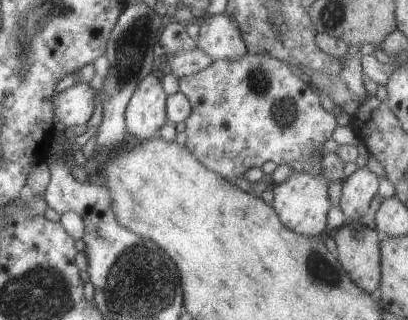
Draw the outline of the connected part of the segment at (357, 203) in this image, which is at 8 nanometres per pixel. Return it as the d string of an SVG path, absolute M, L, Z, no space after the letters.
M367 166L357 168L347 180L342 181L342 195L340 198L340 208L348 221L361 219L371 209L371 201L377 195L380 186L380 179L371 172Z

